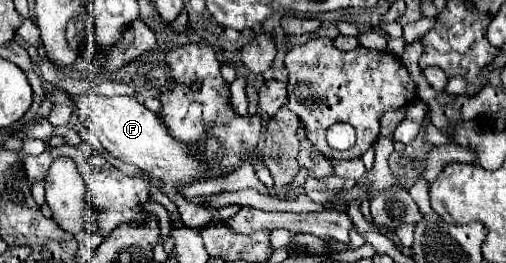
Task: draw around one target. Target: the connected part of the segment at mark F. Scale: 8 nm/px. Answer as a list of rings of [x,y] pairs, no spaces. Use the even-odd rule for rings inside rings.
[[[97,89],[71,95],[71,103],[79,123],[99,137],[101,147],[111,157],[123,163],[131,163],[139,171],[151,173],[153,177],[163,181],[163,191],[179,207],[181,221],[185,225],[201,227],[211,219],[211,211],[205,205],[189,203],[177,193],[177,187],[181,183],[189,183],[191,179],[203,179],[205,163],[201,163],[201,157],[197,157],[197,153],[191,153],[189,157],[189,151],[181,149],[181,145],[169,135],[161,117],[155,111],[145,109],[145,105],[137,97],[101,97]]]

